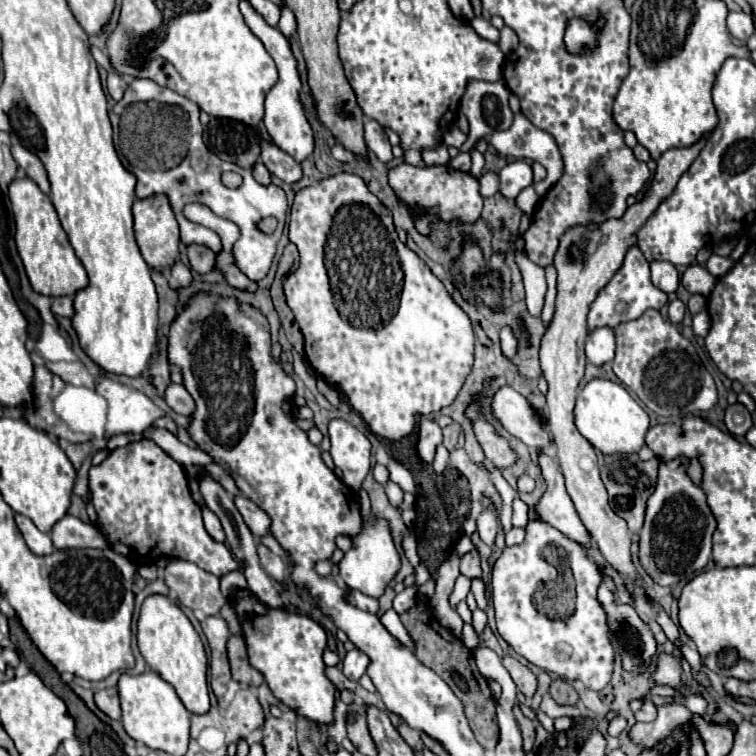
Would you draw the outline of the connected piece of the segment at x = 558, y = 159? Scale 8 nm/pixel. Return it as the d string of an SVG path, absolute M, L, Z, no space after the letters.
M522 113L514 115L514 123L508 131L494 133L490 137L492 147L500 155L512 155L516 159L532 159L546 167L548 177L536 185L536 191L544 195L564 173L564 161L552 135L534 127Z

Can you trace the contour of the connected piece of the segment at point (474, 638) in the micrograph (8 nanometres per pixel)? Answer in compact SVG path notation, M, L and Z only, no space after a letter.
M464 624L462 629L462 638L464 645L471 651L480 646L478 635L470 624Z

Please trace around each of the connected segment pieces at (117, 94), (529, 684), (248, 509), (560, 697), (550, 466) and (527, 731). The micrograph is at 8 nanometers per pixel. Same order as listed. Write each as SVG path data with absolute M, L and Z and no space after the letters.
M110 71L110 73L108 73L108 83L106 83L106 87L108 87L110 97L112 97L114 101L120 101L128 85L126 85L126 81L124 81L124 79L122 79L118 73Z
M506 655L502 659L502 663L508 669L510 677L514 679L518 691L522 691L526 695L526 699L530 699L534 695L534 691L536 691L536 675L526 665L522 665L518 659L514 659L510 655Z
M236 495L234 497L234 505L238 507L240 515L244 517L244 523L248 525L248 529L252 531L254 537L262 537L268 533L270 527L270 517L256 505L252 503L248 497L244 495Z
M554 679L550 685L550 697L558 703L558 705L576 705L578 703L578 693L576 689L566 683L564 679Z
M544 451L544 455L540 455L540 469L542 469L542 475L548 483L546 493L536 503L540 519L544 519L552 527L560 529L572 541L578 541L580 545L590 547L592 539L588 537L588 531L584 529L582 521L576 517L572 499L568 497L568 493L564 489L564 477L560 477L560 469L556 465L556 459L546 455L546 451Z
M514 707L514 715L520 723L520 729L522 729L522 737L524 737L524 751L530 751L532 749L532 743L534 743L534 737L536 737L536 727L534 723L524 717L524 713L520 711L520 707Z

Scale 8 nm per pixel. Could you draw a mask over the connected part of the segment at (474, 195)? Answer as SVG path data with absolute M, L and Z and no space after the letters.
M398 165L394 169L390 169L388 173L388 181L392 185L392 189L396 191L396 195L406 201L406 203L418 203L420 207L428 209L426 217L416 219L416 229L420 233L428 233L430 231L430 219L434 215L442 217L444 221L452 221L454 217L462 219L462 221L476 221L482 213L482 195L478 191L478 179L470 173L464 171L456 171L450 165L424 165L424 167L416 167L416 165Z

